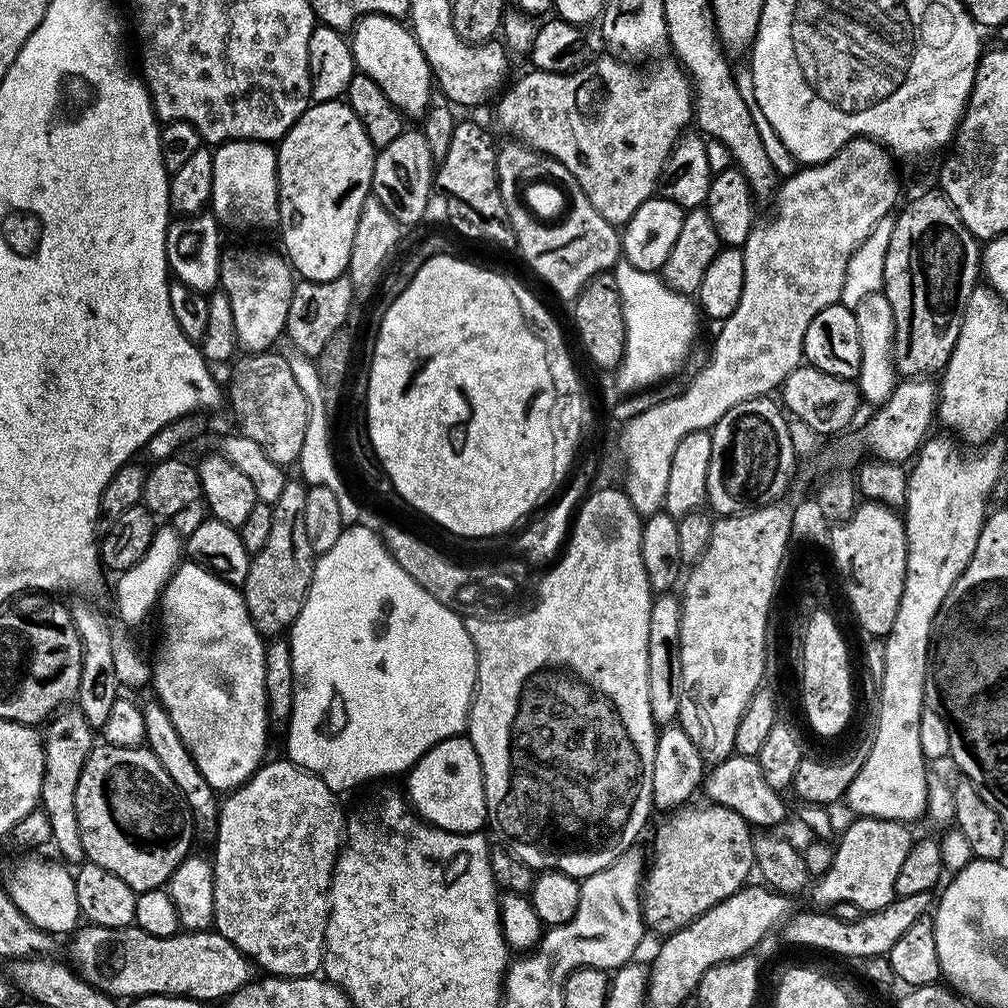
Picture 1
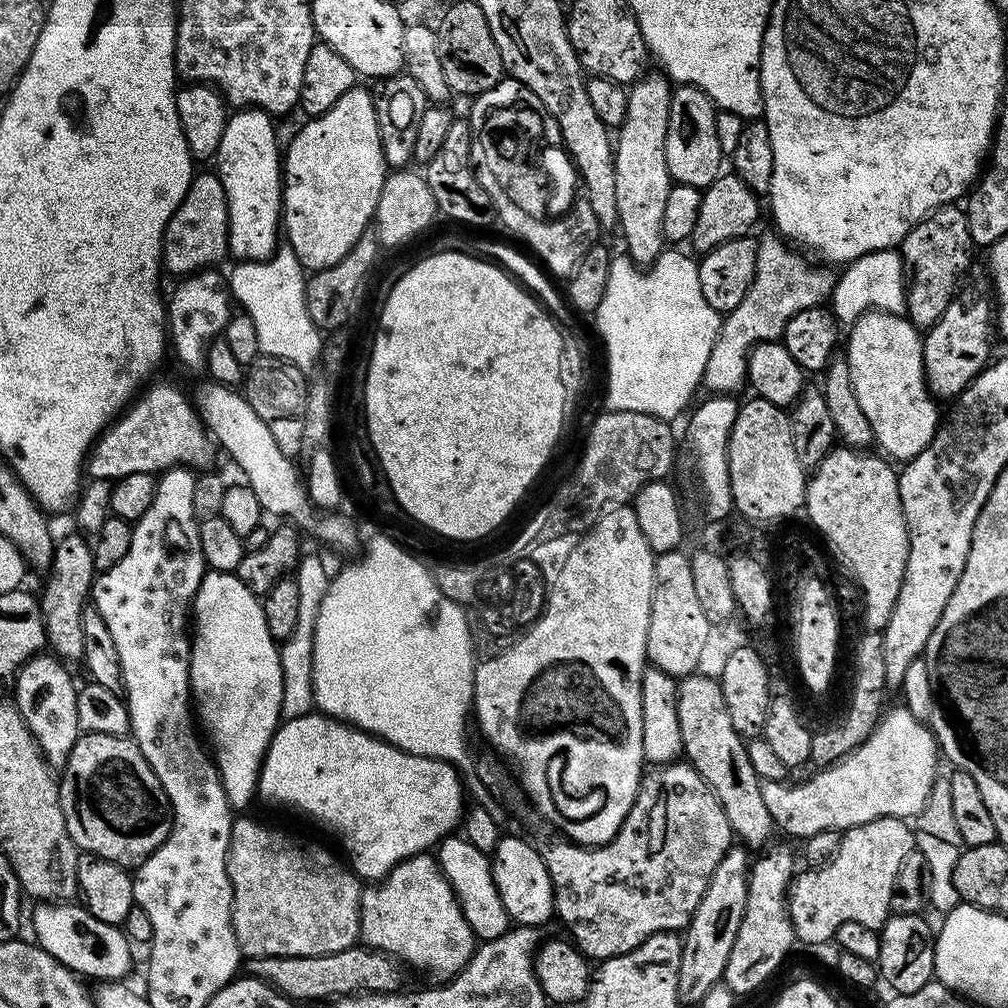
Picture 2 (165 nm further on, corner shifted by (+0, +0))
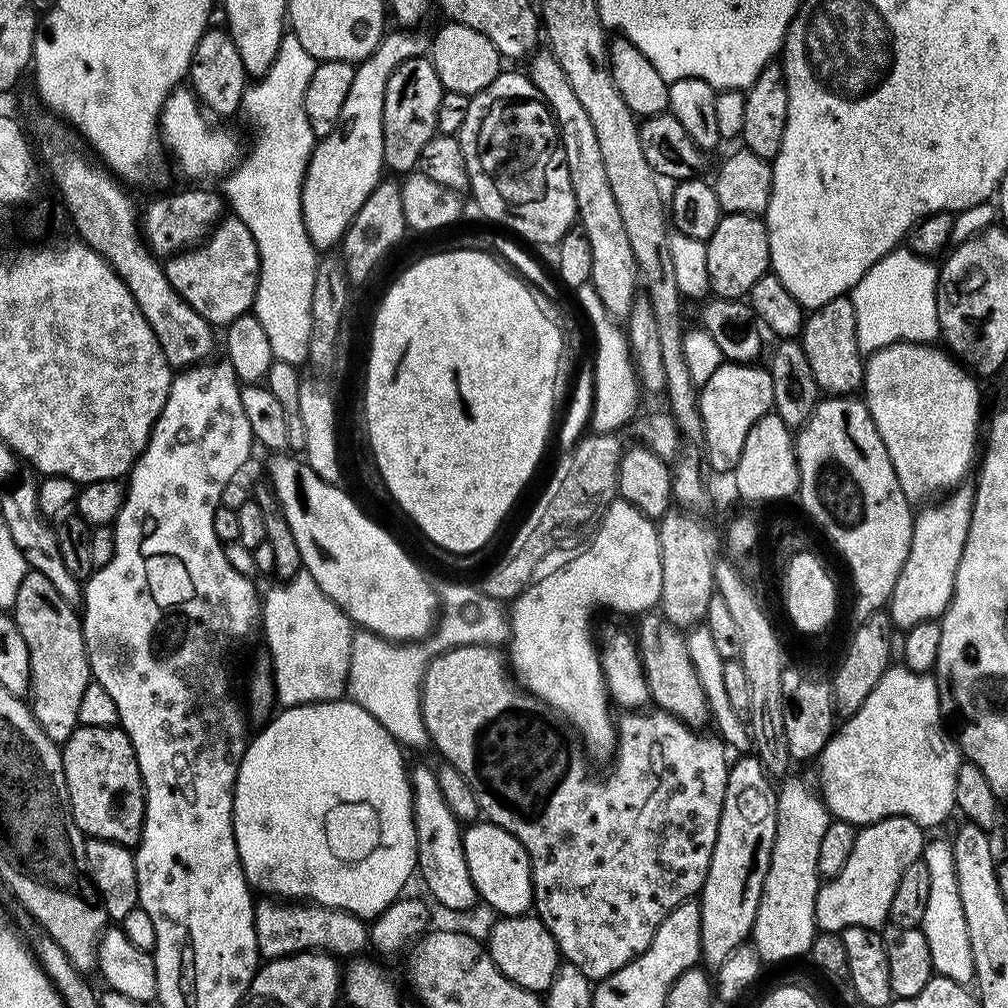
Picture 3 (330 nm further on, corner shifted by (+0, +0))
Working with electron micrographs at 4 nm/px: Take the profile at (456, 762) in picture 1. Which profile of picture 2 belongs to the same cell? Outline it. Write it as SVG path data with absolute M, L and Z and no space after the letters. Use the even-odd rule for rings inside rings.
M323 714L284 720L277 727L260 765L258 792L261 797L301 808L321 820L340 839L347 863L364 882L379 881L401 860L435 849L444 837L457 831L466 812L466 788L451 764L400 752L369 732Z

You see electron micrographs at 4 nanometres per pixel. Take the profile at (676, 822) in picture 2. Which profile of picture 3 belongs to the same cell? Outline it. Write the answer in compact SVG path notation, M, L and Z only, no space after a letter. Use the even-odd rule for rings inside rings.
M491 644L458 646L433 655L422 678L420 709L431 747L436 747L444 755L443 759L453 764L458 774L462 774L466 782L470 782L474 798L478 798L483 819L489 824L496 824L502 830L512 832L518 838L518 842L526 846L526 854L530 854L532 863L532 903L535 915L539 916L546 930L550 930L561 957L567 963L578 966L578 970L582 970L582 974L586 974L588 980L599 982L622 970L622 966L638 958L646 950L646 946L650 946L658 926L666 922L666 918L674 909L690 899L699 897L704 889L706 874L710 870L714 842L718 838L718 822L722 818L722 802L726 794L730 767L729 753L715 735L703 736L700 733L703 731L684 724L678 717L671 716L663 710L632 710L621 715L624 716L621 720L619 717L614 759L611 761L612 773L609 774L608 781L588 776L587 770L584 769L586 756L582 751L579 735L555 711L550 710L544 701L518 686L505 653Z

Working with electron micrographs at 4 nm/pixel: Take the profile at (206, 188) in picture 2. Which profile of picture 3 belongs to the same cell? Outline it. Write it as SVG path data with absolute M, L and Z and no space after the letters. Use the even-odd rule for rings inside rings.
M235 214L225 215L203 244L197 244L195 248L189 248L171 257L164 264L164 269L166 278L170 278L174 290L178 290L184 301L194 310L198 310L198 314L202 314L202 318L206 318L213 326L219 324L227 326L230 322L234 322L234 318L247 316L252 312L260 277L260 255L246 222L242 222Z

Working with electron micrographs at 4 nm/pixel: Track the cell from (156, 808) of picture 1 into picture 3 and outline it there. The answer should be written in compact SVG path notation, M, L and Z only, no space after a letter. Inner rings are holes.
M77 726L72 729L69 740L63 741L64 773L66 774L66 790L68 801L72 807L72 817L85 837L93 840L109 840L135 846L140 843L142 826L144 825L144 783L138 770L138 758L134 754L134 746L124 729L117 726Z

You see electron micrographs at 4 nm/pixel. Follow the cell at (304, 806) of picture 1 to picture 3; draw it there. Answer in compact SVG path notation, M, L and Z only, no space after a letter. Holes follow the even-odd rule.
M264 898L261 901L256 904L256 937L261 957L268 960L317 950L335 954L340 958L352 958L363 953L360 951L364 947L369 947L370 928L359 916L307 902L277 902L272 898Z

